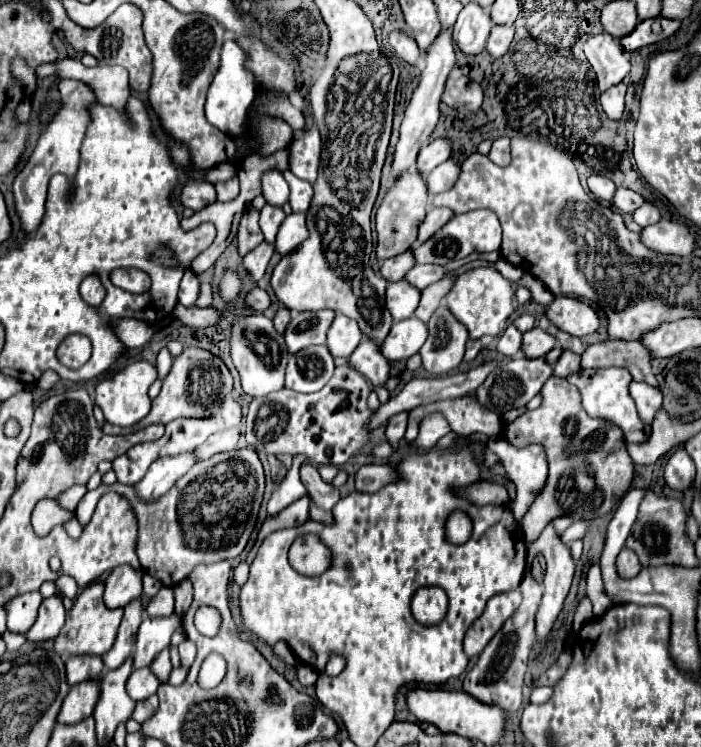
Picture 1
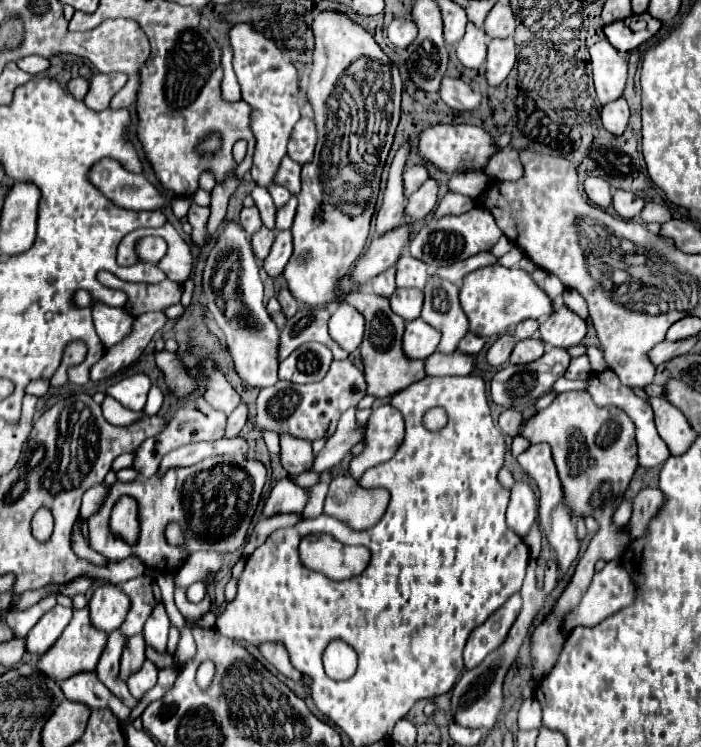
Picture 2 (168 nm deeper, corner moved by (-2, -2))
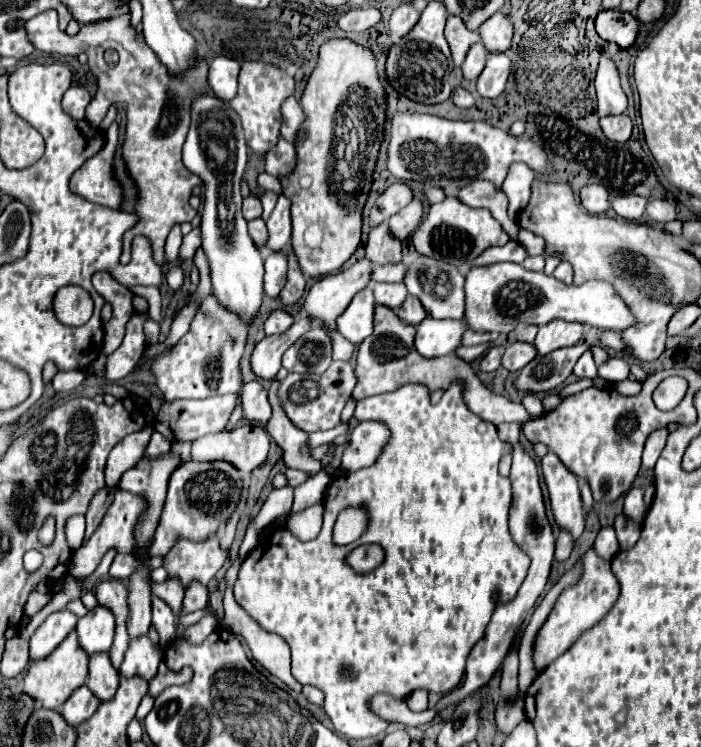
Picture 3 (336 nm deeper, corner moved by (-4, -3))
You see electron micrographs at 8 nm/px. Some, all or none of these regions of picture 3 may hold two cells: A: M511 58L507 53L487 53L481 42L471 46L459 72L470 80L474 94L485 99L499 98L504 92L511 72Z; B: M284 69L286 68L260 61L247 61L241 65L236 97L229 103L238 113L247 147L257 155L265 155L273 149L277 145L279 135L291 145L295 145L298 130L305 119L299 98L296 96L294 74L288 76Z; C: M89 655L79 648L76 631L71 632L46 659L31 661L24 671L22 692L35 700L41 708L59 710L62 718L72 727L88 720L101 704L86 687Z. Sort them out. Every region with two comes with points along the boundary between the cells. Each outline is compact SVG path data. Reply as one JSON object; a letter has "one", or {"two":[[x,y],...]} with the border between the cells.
{"A":{"two":[[487,53],[483,68],[472,82]]},"B":{"two":[[295,95],[292,94],[280,106],[280,134]]},"C":{"two":[[84,685],[79,687],[60,706],[60,709]]}}

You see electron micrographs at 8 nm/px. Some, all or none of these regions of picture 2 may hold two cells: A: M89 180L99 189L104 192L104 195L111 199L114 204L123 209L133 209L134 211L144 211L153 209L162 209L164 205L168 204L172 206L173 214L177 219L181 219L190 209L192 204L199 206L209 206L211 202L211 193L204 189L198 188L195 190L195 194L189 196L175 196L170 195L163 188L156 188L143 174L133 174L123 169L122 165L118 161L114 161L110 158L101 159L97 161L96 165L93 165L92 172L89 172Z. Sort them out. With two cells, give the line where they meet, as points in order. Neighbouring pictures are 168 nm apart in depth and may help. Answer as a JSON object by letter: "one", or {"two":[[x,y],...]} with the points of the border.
{"A":"one"}

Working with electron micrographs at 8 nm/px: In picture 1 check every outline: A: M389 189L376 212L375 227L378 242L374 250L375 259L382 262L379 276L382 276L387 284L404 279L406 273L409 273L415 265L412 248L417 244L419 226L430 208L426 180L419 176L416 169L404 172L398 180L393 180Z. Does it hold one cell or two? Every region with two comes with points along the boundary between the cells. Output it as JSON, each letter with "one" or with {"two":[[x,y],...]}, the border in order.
{"A":{"two":[[411,250],[406,249],[382,262]]}}

